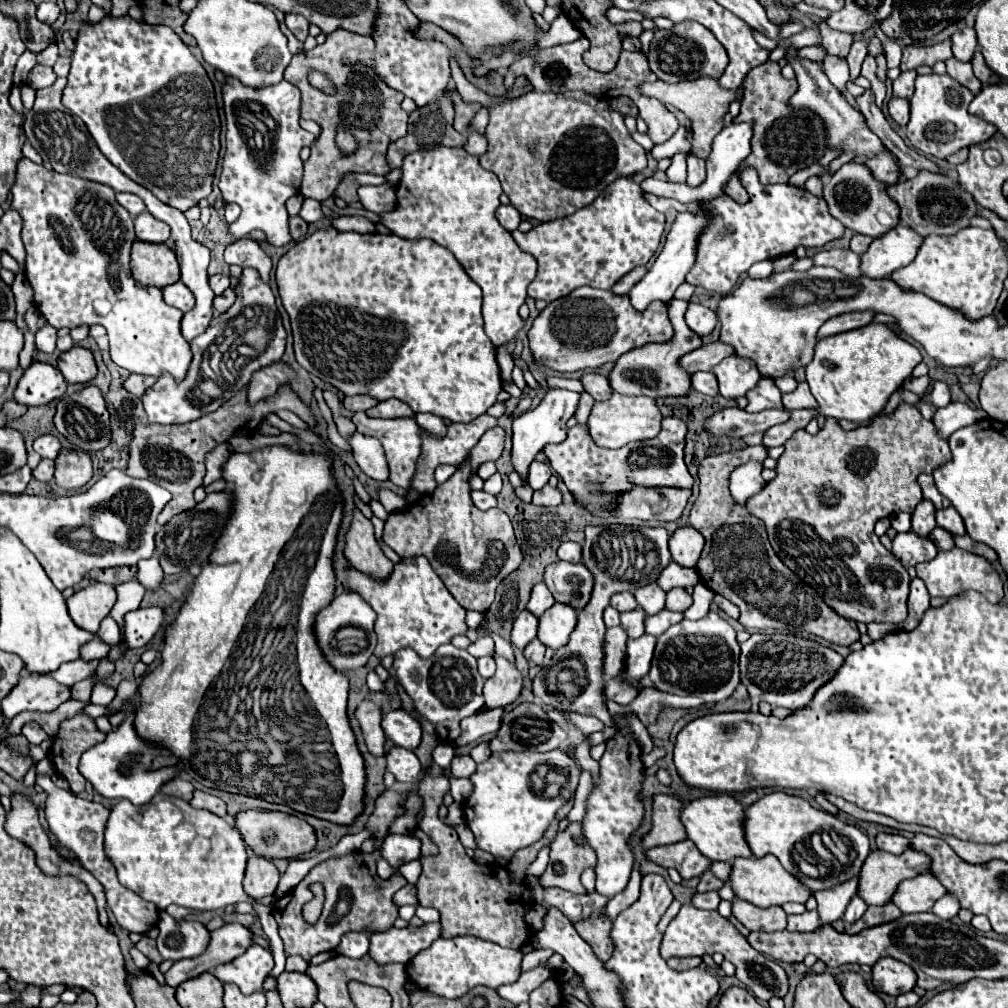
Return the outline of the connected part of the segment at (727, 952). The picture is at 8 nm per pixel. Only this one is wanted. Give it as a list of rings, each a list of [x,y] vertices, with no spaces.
[[[691,904],[681,906],[679,914],[669,922],[663,942],[661,942],[661,956],[665,960],[677,958],[677,956],[703,956],[703,954],[715,954],[721,952],[725,960],[729,960],[737,968],[737,978],[761,1000],[769,1000],[771,996],[783,998],[787,994],[787,974],[785,970],[771,958],[757,952],[747,938],[717,910],[699,910]]]

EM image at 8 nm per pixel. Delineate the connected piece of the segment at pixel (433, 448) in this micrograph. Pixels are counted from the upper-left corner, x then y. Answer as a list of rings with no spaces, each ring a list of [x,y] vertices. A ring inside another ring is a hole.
[[[481,414],[479,418],[475,418],[473,422],[467,422],[467,424],[447,424],[445,436],[435,436],[435,434],[421,428],[421,456],[417,460],[417,468],[415,468],[415,474],[411,480],[411,488],[415,488],[419,494],[431,492],[435,468],[439,464],[453,464],[455,468],[459,468],[469,458],[469,452],[479,442],[479,438],[493,426],[497,426],[497,420],[491,418],[489,414]]]

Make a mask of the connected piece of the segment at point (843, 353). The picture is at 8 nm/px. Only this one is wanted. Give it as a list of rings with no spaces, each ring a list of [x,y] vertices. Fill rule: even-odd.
[[[867,324],[863,328],[821,338],[815,346],[813,362],[805,368],[811,394],[817,400],[817,408],[792,411],[790,419],[785,424],[769,428],[763,434],[763,444],[767,448],[783,446],[787,438],[791,438],[797,430],[805,428],[809,420],[817,418],[819,414],[837,420],[849,420],[855,424],[869,422],[873,416],[883,412],[889,396],[895,390],[899,390],[907,378],[911,378],[913,368],[919,362],[919,350],[907,340],[901,340],[885,324]]]

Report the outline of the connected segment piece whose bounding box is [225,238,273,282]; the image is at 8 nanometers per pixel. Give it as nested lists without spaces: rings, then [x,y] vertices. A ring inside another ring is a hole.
[[[239,238],[233,244],[229,244],[225,250],[225,262],[229,266],[237,264],[241,268],[255,268],[255,270],[259,270],[261,280],[269,282],[273,266],[271,258],[251,238]]]

